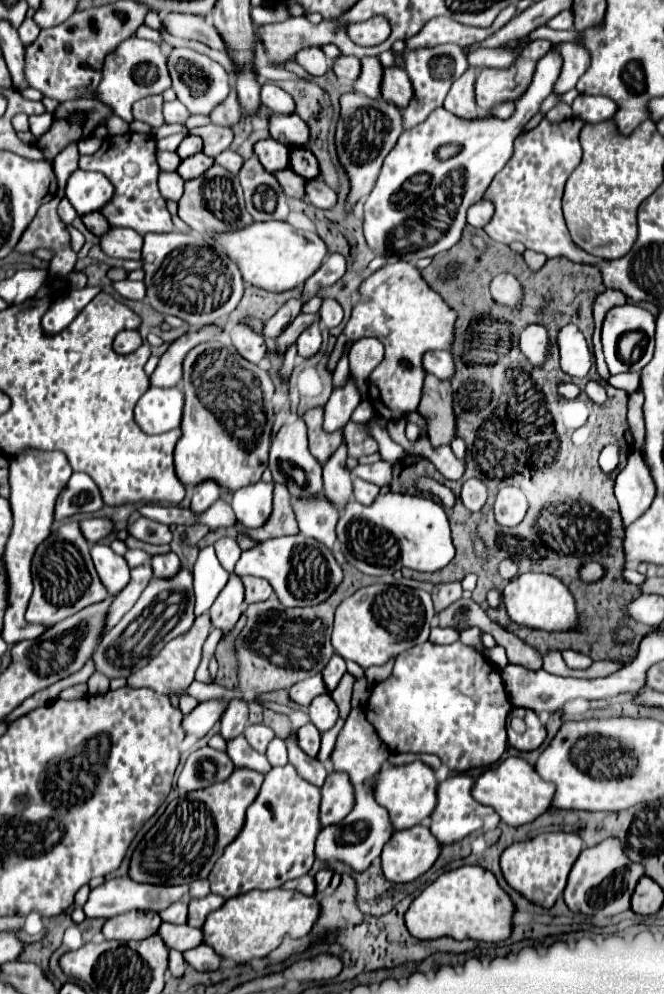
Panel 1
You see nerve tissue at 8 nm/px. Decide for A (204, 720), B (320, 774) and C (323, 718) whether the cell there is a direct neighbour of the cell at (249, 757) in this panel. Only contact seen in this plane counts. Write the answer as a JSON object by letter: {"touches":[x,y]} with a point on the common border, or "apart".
{"A":"apart","B":"apart","C":"apart"}

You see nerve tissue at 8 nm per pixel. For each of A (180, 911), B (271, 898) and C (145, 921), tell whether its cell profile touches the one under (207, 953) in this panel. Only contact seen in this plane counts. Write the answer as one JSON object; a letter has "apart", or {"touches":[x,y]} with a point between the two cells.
{"A":"apart","B":{"touches":[214,950]},"C":"apart"}

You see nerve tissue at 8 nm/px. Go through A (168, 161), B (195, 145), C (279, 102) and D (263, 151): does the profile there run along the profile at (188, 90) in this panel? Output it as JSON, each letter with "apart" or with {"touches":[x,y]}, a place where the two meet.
{"A":"apart","B":"apart","C":"apart","D":"apart"}

